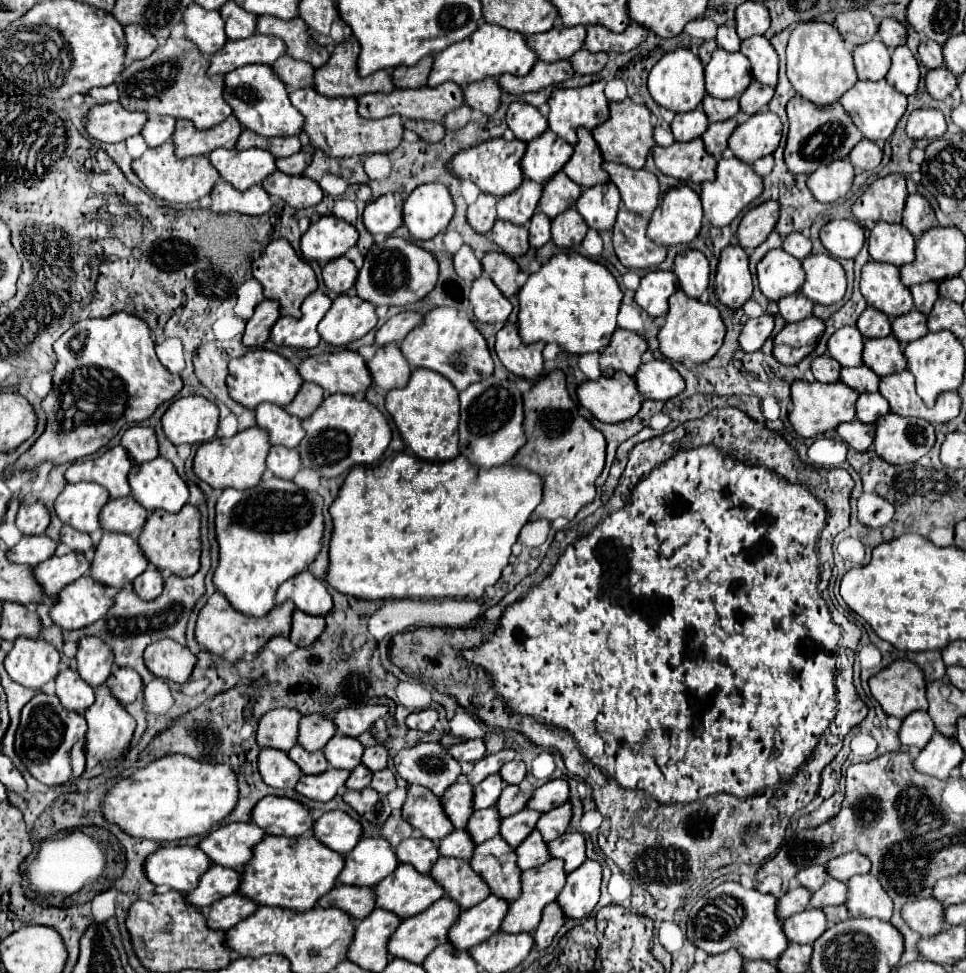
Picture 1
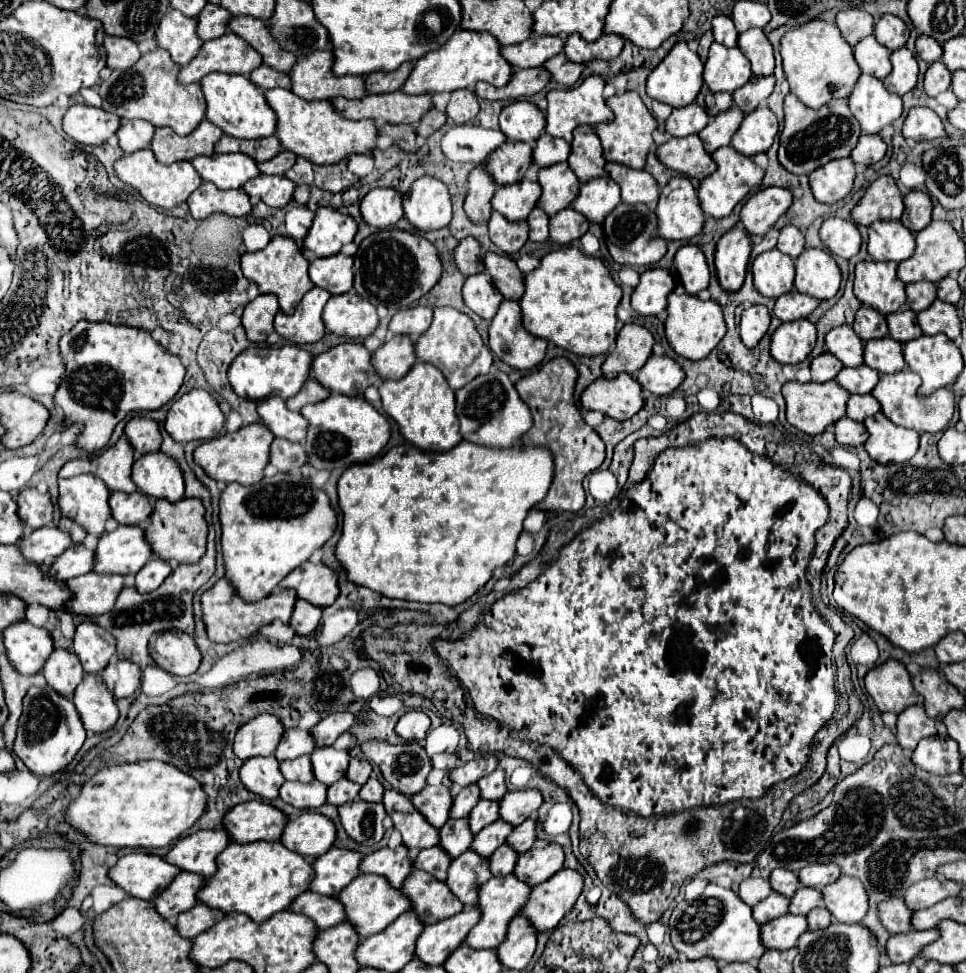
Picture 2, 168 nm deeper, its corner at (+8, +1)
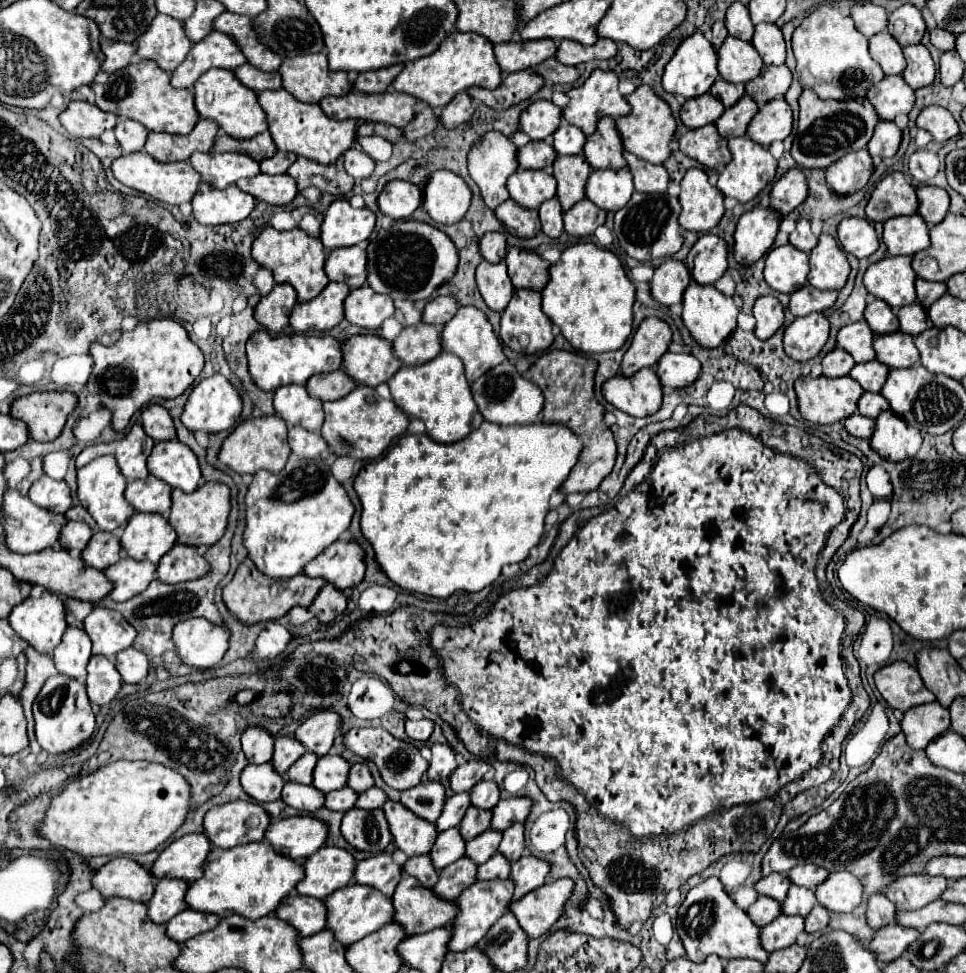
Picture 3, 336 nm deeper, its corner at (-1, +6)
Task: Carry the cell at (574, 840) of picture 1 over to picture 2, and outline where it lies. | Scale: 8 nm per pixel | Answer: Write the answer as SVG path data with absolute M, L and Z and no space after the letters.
M558 844L548 846L532 846L528 852L518 856L514 876L528 886L536 886L552 878L558 870L562 870L564 852Z

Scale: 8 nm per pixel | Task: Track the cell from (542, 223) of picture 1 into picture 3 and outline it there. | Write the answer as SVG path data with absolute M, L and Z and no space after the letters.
M557 197L545 201L541 207L539 207L539 219L541 219L541 229L545 235L549 237L559 237L561 231L563 231L563 209L557 201Z

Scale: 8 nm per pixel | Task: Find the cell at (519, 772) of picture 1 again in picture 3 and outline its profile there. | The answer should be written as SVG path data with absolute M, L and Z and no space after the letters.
M489 779L489 781L479 781L471 789L471 805L481 807L481 809L493 809L493 805L499 803L499 785Z

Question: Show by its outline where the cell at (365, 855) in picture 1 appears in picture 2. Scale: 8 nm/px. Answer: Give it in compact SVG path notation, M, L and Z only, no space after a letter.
M330 848L322 856L318 856L312 864L314 878L310 882L310 892L332 896L338 894L352 878L360 874L360 858L364 858L358 852L344 850L344 848Z

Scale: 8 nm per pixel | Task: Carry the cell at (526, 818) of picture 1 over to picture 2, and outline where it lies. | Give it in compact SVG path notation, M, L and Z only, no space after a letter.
M492 822L490 826L486 826L484 830L480 830L472 844L470 850L474 850L476 854L480 854L482 858L488 858L498 846L504 844L504 838L512 832L512 826L504 826L504 822Z

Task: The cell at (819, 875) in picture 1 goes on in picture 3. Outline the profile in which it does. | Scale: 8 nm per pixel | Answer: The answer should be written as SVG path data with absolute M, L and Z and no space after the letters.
M771 873L767 877L763 877L755 889L761 893L761 895L767 895L767 897L773 897L777 901L785 901L785 893L789 891L791 883L789 883L789 875L785 873Z

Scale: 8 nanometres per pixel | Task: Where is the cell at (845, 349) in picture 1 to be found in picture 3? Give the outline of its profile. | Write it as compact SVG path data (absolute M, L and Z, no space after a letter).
M857 321L853 325L845 325L839 329L837 345L853 355L855 363L865 363L875 359L873 351L873 333L865 321Z

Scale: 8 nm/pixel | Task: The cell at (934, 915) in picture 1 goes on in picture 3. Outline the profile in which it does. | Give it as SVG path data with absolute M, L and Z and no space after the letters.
M873 895L869 899L867 921L873 929L881 929L885 925L895 925L897 923L897 907L883 895Z

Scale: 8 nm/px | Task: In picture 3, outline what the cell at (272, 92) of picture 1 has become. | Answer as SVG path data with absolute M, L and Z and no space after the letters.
M209 69L207 73L203 73L195 87L195 107L199 111L199 115L203 119L213 119L227 135L235 137L235 139L251 139L257 133L263 133L269 129L267 121L265 121L265 111L261 109L259 101L257 101L257 93L249 87L245 87L233 71L227 69Z

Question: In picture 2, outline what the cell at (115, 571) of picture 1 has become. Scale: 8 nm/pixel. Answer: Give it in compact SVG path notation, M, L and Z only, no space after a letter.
M118 526L100 538L94 572L100 574L138 574L150 560L152 550L140 526Z

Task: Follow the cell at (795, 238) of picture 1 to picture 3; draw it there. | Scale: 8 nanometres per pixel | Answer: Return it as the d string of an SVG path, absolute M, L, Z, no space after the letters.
M799 219L797 229L789 235L789 243L793 243L797 249L809 253L817 245L817 237L811 233L809 219Z

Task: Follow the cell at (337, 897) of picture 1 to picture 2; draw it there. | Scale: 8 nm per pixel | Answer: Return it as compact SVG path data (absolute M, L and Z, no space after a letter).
M310 890L294 898L288 910L304 914L316 924L318 930L326 930L344 922L344 910L340 910L340 902L336 902L336 898L324 898L320 894L312 894Z

